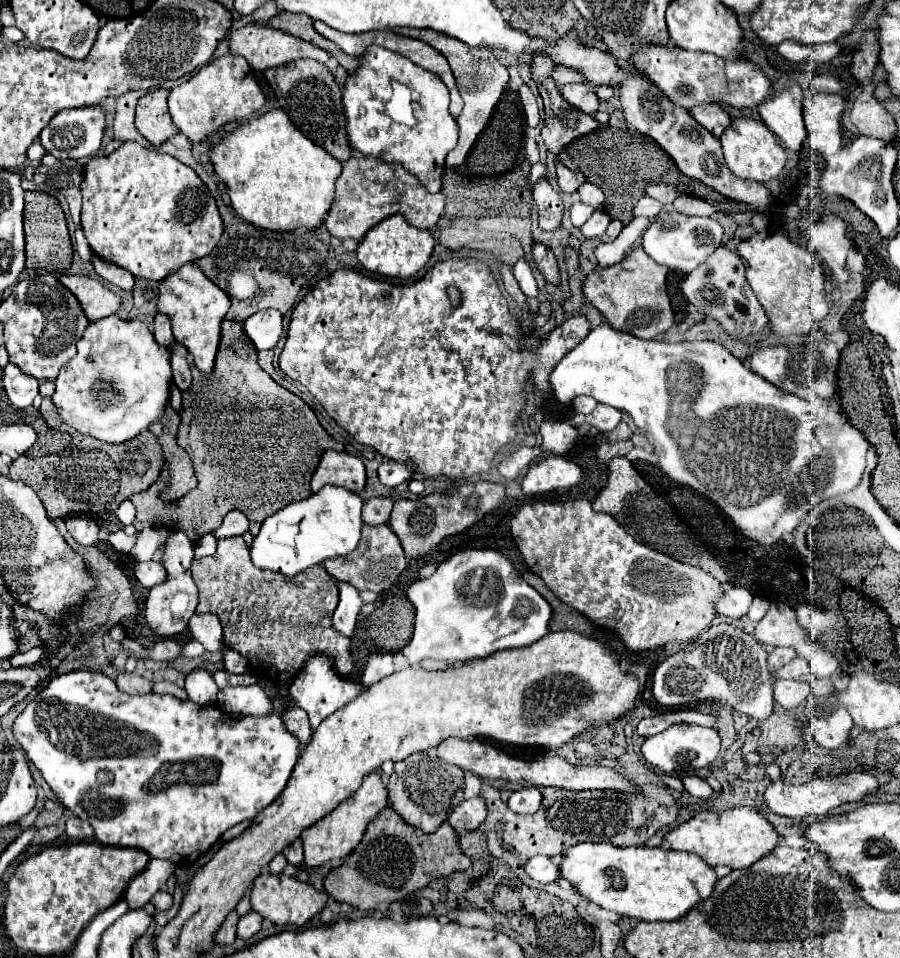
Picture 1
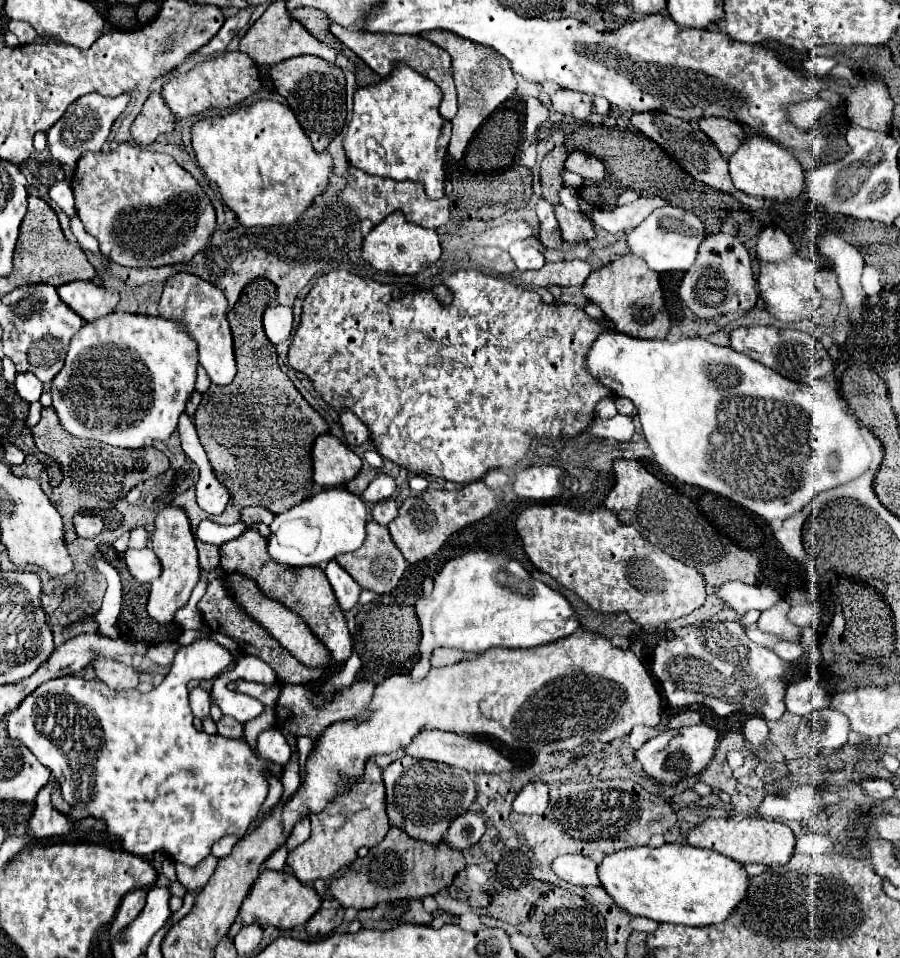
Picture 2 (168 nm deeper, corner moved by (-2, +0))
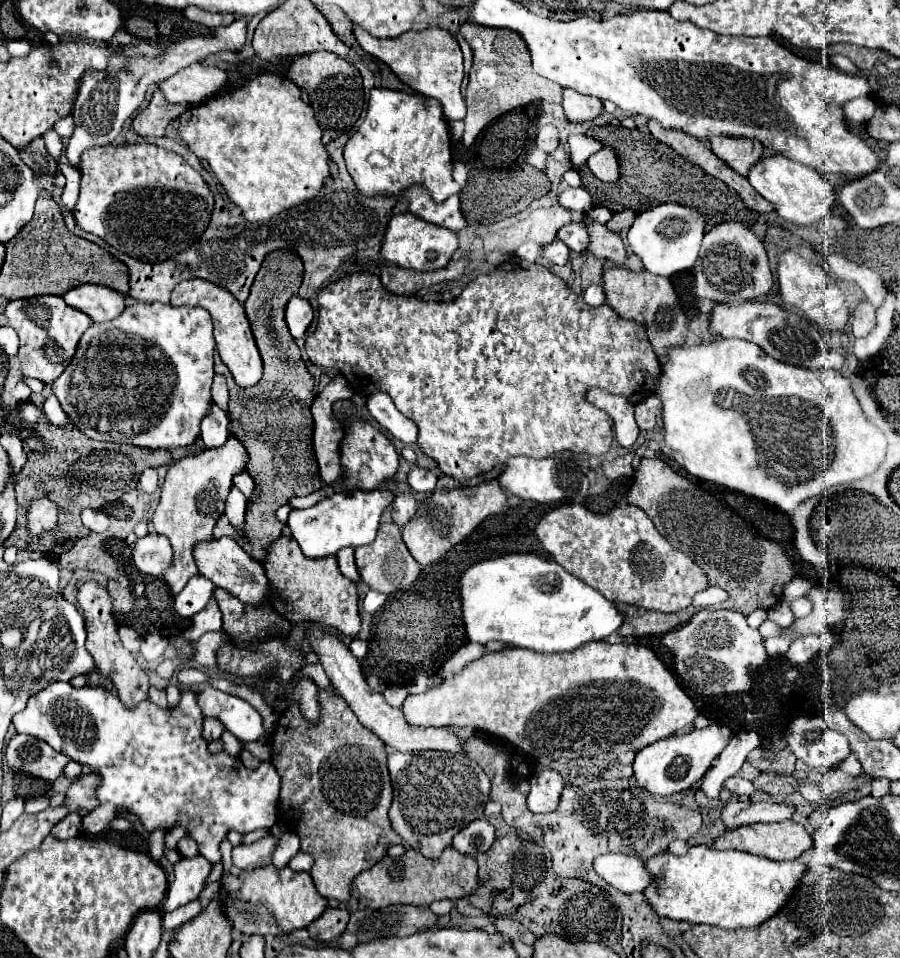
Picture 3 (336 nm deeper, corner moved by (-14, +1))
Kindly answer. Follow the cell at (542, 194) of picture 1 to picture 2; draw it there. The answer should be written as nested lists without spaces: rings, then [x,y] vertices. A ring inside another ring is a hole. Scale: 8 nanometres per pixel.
[[[556,204],[556,206],[554,206],[554,214],[556,214],[558,226],[560,226],[562,238],[564,238],[566,242],[584,242],[584,240],[588,240],[588,238],[594,236],[592,224],[590,224],[584,216],[572,214],[572,212],[566,210],[562,204]]]

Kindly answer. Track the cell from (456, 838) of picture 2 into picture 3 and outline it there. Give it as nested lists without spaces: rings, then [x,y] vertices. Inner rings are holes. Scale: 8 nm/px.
[[[478,819],[472,821],[454,837],[452,847],[462,855],[478,855],[486,853],[492,843],[494,843],[494,827],[488,821]]]

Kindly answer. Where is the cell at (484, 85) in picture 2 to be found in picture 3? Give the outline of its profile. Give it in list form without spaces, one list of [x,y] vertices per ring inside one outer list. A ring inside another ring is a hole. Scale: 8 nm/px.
[[[464,23],[462,35],[474,51],[474,65],[470,71],[470,83],[466,89],[468,113],[464,117],[464,127],[486,127],[496,117],[528,105],[532,101],[550,101],[562,103],[562,87],[544,83],[532,69],[530,51],[524,39],[512,29],[494,29],[476,23]]]

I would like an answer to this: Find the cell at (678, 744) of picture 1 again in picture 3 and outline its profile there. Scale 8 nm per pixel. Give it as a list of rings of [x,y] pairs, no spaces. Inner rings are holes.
[[[714,723],[704,729],[694,729],[686,735],[672,735],[668,739],[656,741],[636,753],[636,759],[632,763],[634,779],[642,789],[660,797],[686,791],[702,779],[702,775],[710,769],[714,757],[718,757],[720,751],[730,743],[732,735],[734,733],[730,731],[730,727]]]

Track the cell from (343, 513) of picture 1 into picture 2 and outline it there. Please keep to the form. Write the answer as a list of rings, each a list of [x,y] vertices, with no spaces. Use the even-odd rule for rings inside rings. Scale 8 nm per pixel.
[[[330,488],[276,514],[270,524],[268,554],[284,566],[322,566],[342,552],[354,552],[366,538],[366,506],[364,500],[348,490]]]

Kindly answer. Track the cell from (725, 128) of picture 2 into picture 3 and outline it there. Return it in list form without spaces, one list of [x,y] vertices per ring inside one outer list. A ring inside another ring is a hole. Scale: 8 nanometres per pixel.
[[[716,137],[710,139],[710,149],[720,161],[724,161],[730,169],[734,169],[742,177],[748,177],[750,167],[758,163],[762,157],[762,145],[748,139]]]

